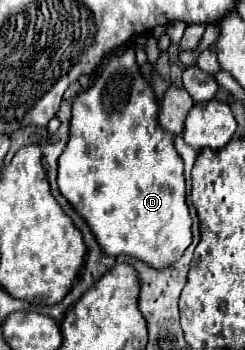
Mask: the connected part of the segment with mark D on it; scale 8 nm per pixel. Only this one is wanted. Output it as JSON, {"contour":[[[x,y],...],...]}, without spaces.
{"contour":[[[126,48],[100,64],[94,84],[74,98],[70,140],[58,160],[60,194],[88,222],[98,244],[110,256],[128,254],[152,268],[172,266],[192,242],[192,218],[186,206],[184,166],[174,148],[174,136],[158,124],[160,106],[150,84],[140,74],[134,50]]]}

